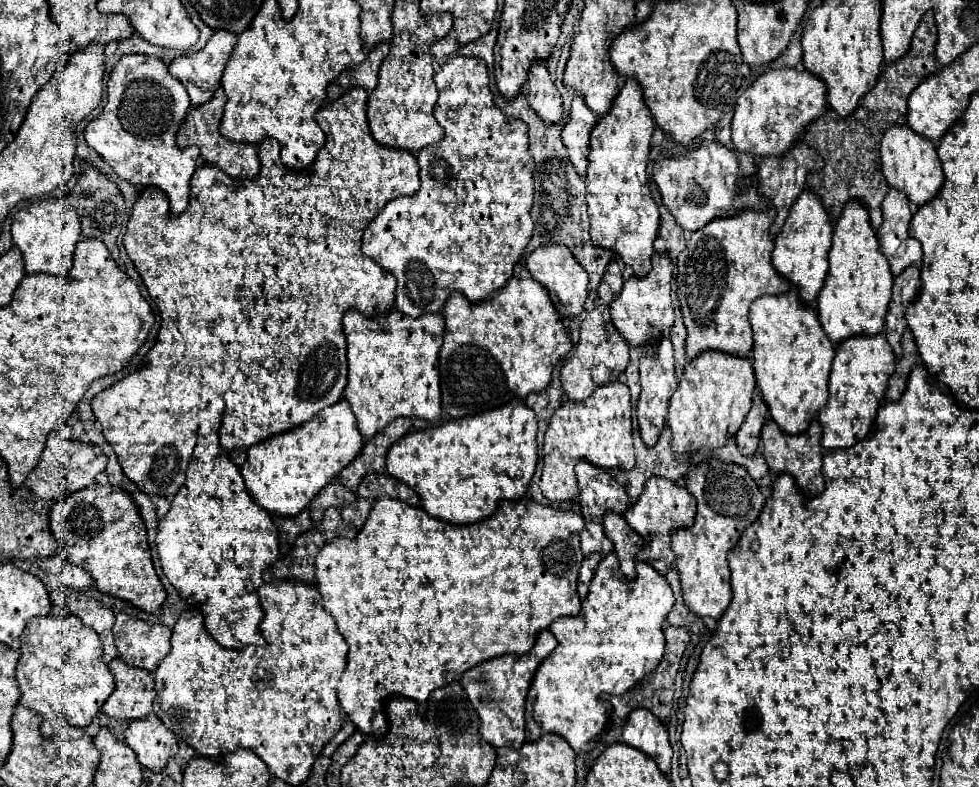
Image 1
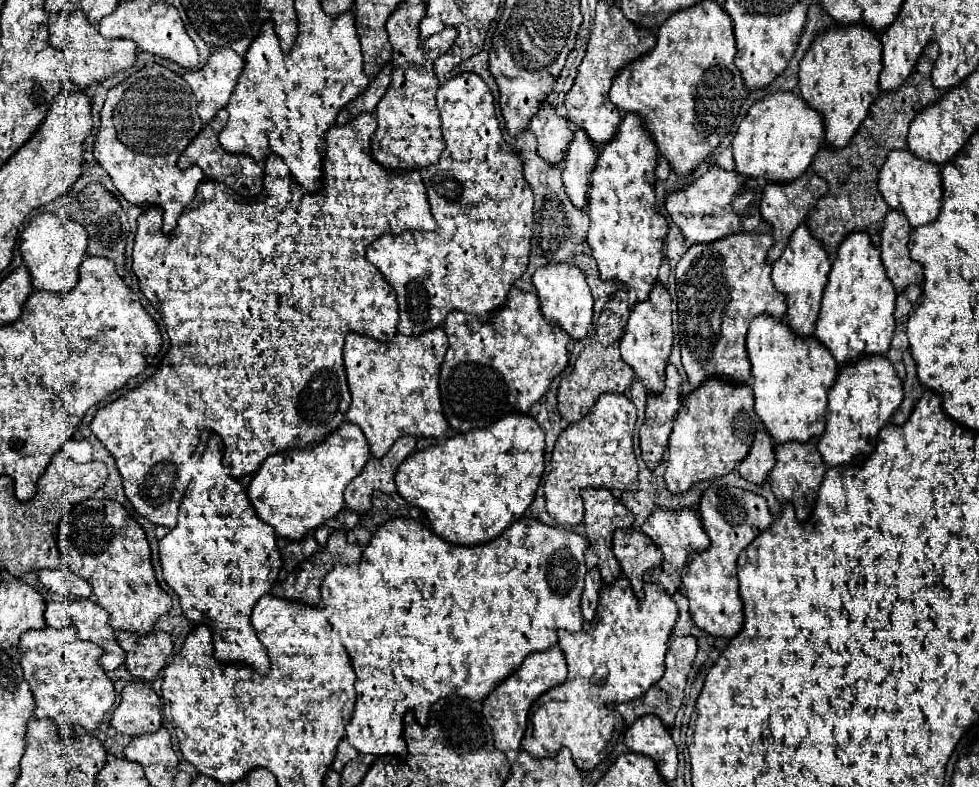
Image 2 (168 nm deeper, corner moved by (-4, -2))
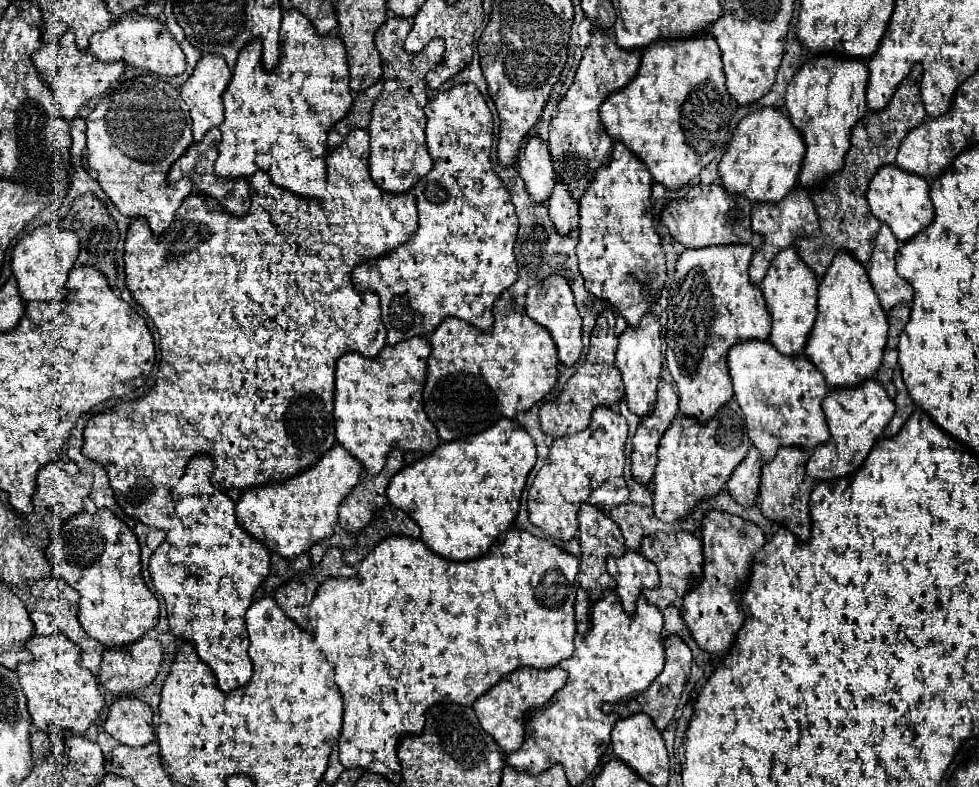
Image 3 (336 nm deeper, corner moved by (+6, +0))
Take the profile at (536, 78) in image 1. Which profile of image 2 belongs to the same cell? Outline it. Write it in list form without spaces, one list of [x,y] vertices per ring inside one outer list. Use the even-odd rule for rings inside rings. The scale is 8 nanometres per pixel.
[[[547,101],[539,105],[537,115],[533,115],[529,129],[537,137],[537,153],[547,163],[559,163],[563,161],[567,147],[573,139],[571,121],[567,117],[561,117],[553,105]]]

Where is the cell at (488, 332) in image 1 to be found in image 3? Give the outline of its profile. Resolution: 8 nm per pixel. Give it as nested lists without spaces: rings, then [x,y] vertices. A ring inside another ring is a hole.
[[[497,299],[493,307],[495,325],[489,333],[477,331],[473,325],[461,319],[443,319],[443,323],[431,335],[431,355],[427,361],[427,381],[423,389],[425,413],[435,425],[439,439],[449,443],[465,439],[469,435],[481,433],[495,425],[501,417],[515,419],[517,413],[529,411],[535,403],[545,399],[557,385],[557,347],[549,337],[547,329],[533,323],[525,309],[517,303],[507,303],[507,299]]]

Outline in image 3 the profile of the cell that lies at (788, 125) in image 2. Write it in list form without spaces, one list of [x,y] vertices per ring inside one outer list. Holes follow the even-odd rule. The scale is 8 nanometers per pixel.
[[[773,107],[755,111],[739,121],[731,145],[719,161],[721,185],[727,193],[739,193],[757,203],[779,203],[795,185],[805,155],[805,143],[801,133],[789,123],[789,119]]]

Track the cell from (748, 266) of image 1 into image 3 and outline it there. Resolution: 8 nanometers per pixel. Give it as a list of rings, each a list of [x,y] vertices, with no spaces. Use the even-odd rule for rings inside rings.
[[[723,245],[709,249],[685,249],[677,259],[677,273],[669,289],[667,305],[667,365],[679,391],[679,409],[687,417],[697,417],[697,421],[709,421],[721,405],[733,397],[733,385],[727,369],[727,353],[733,345],[745,339],[767,341],[771,331],[771,315],[765,307],[761,289],[749,283],[749,263],[753,249],[749,245]]]

